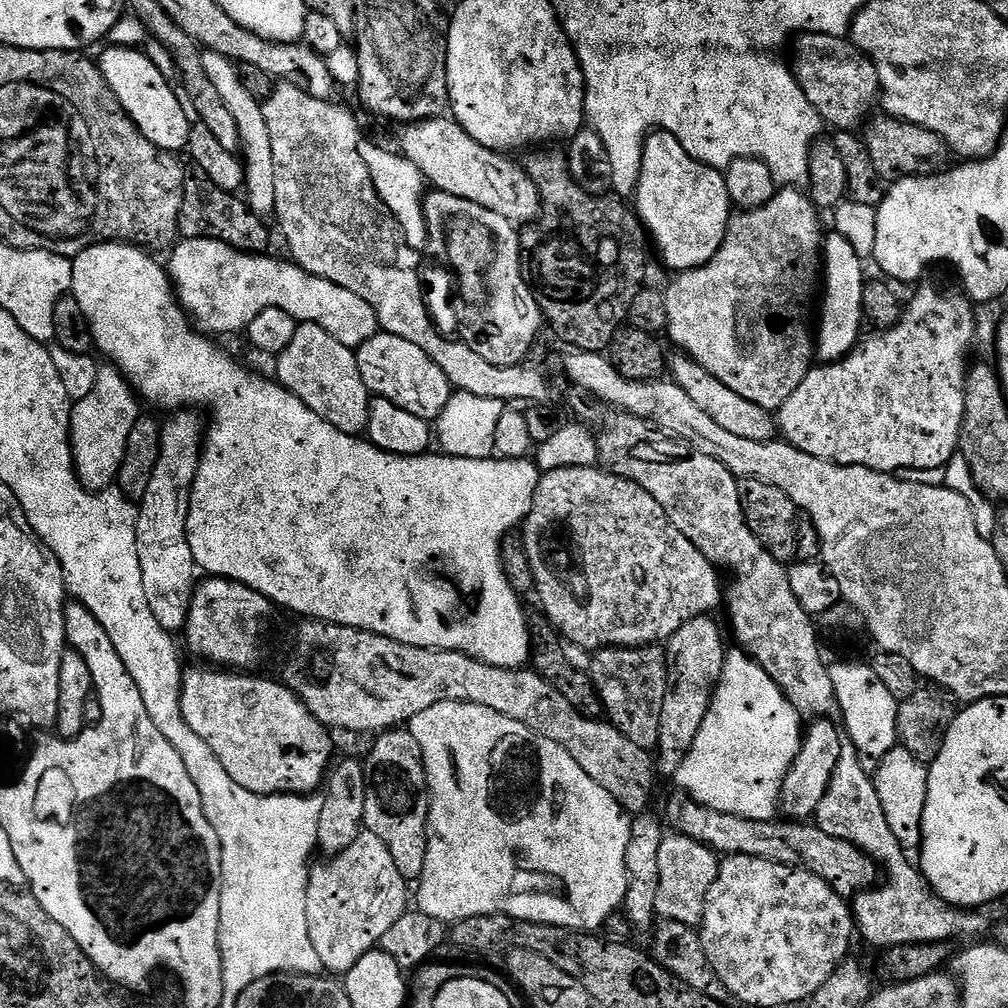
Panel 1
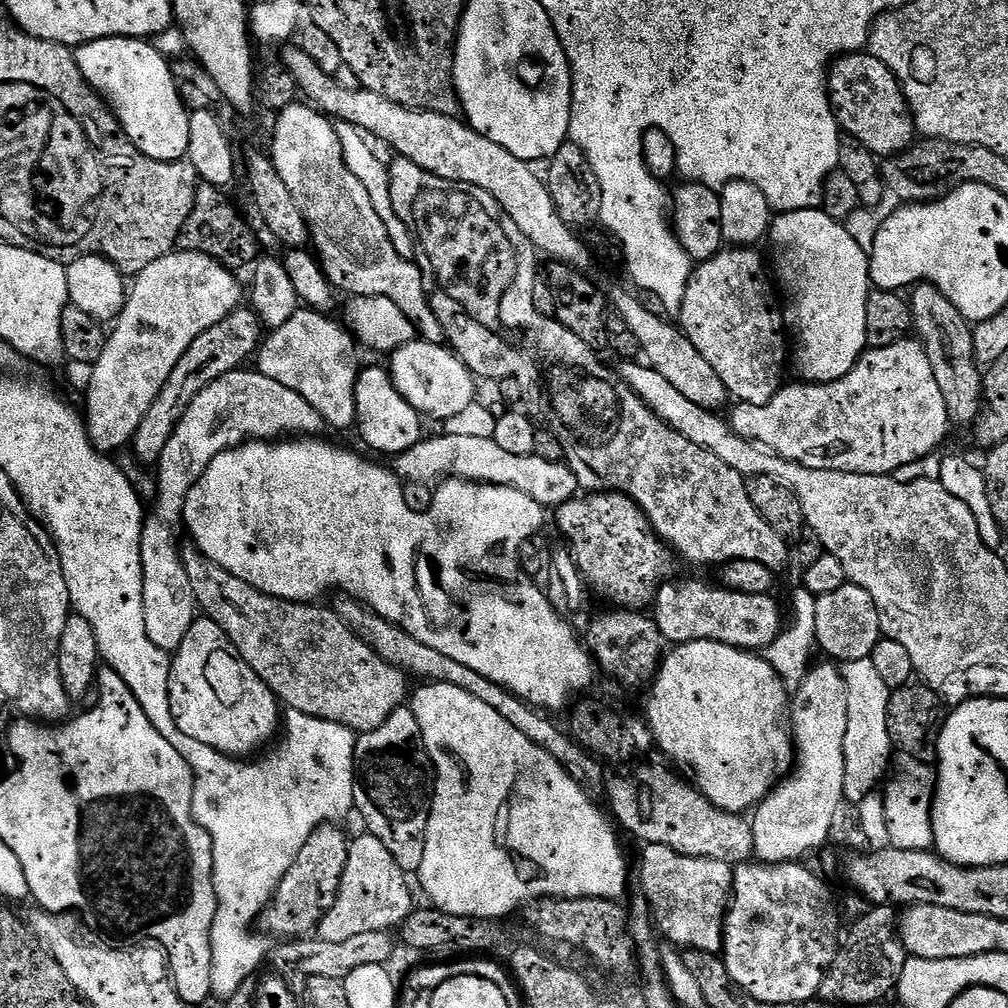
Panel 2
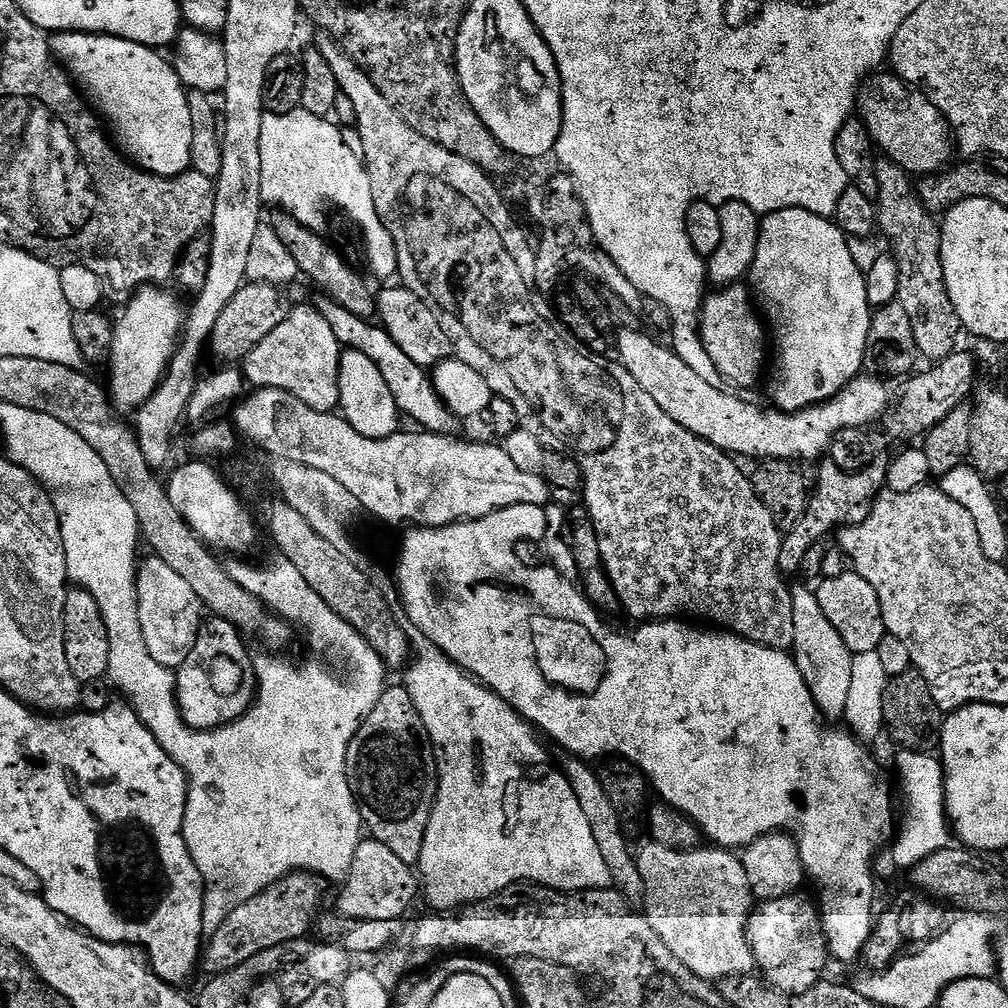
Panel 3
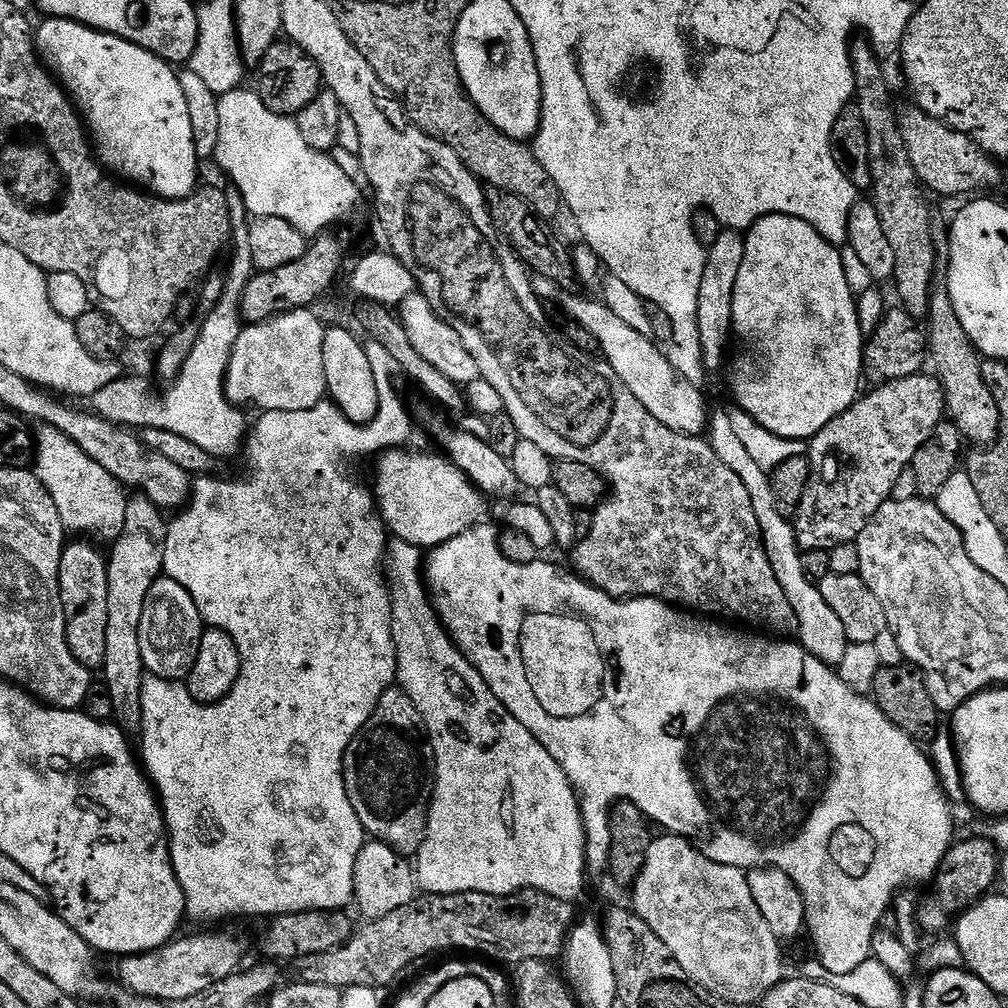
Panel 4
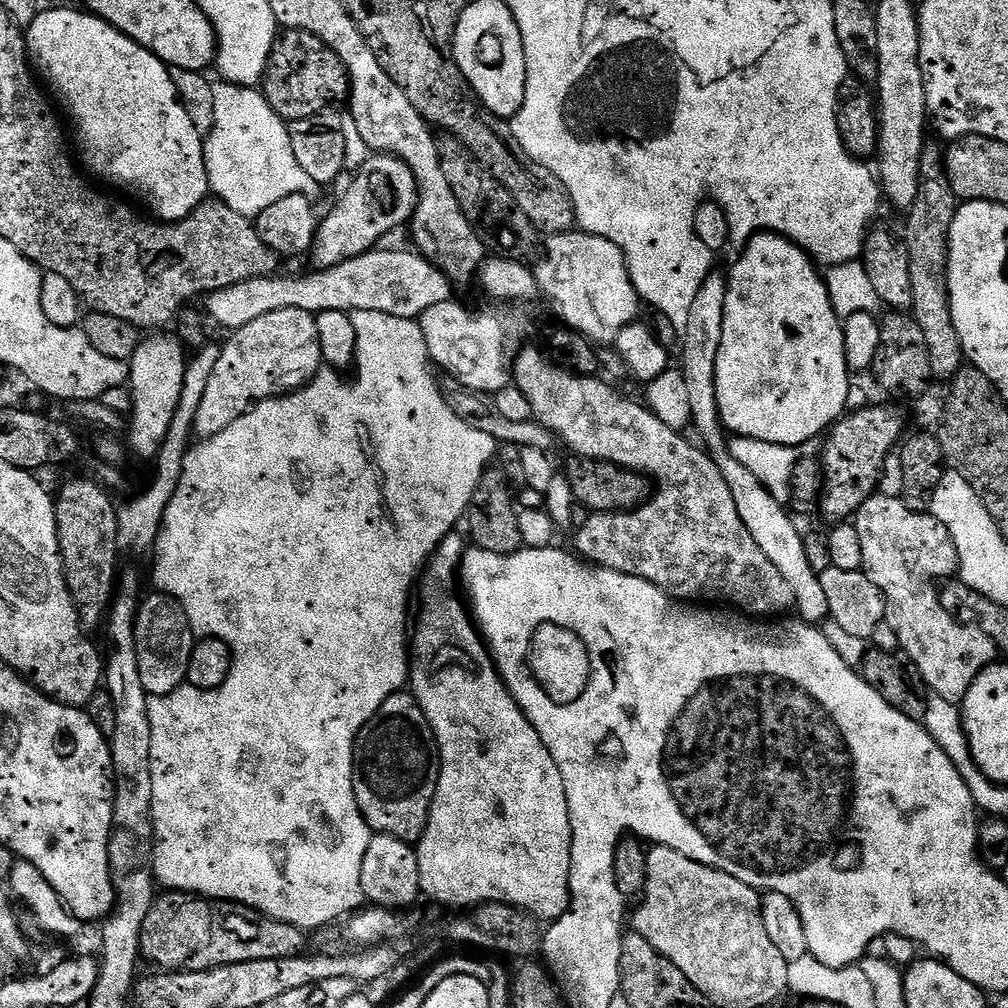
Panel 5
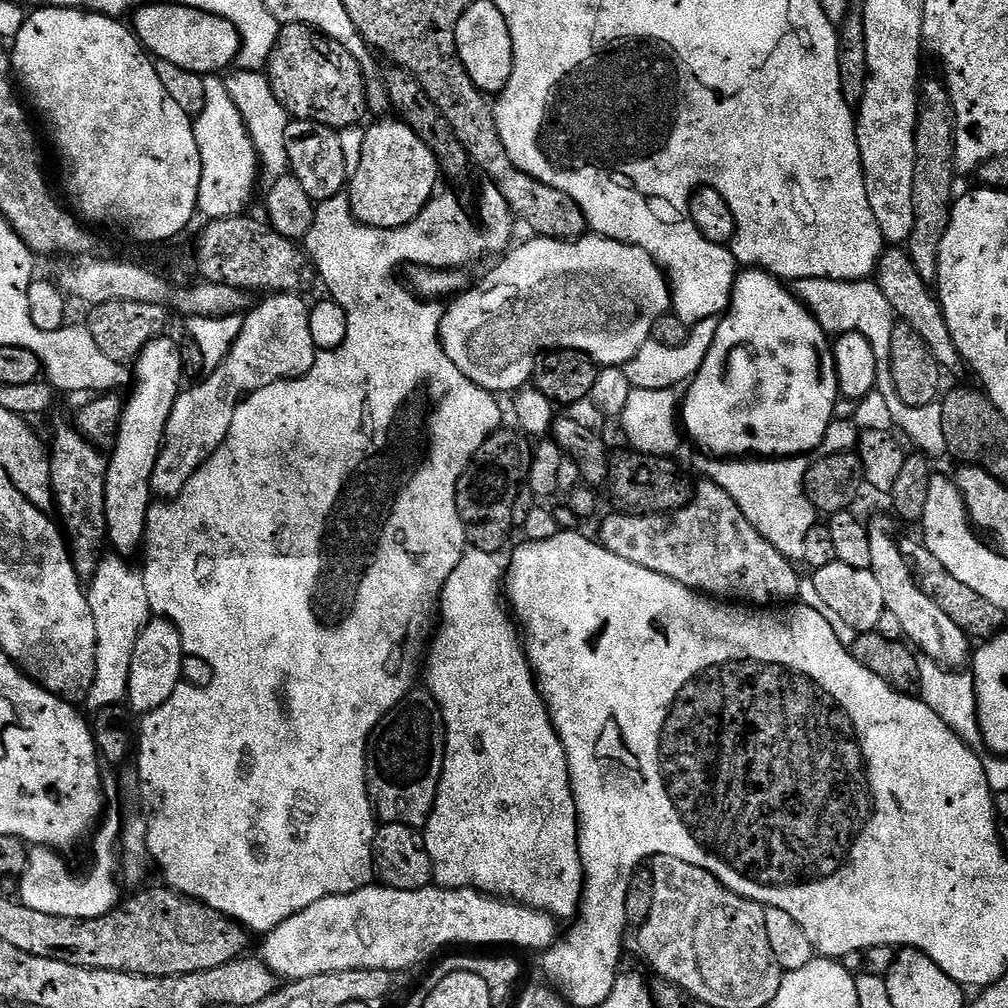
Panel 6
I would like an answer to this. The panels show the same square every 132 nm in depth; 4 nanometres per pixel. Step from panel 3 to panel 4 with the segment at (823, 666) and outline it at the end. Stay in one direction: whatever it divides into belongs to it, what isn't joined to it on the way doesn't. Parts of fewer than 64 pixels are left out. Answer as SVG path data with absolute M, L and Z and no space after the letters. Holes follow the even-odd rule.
M727 411L711 413L706 429L706 439L718 454L718 458L722 458L722 462L726 462L726 466L730 466L730 470L734 470L738 478L742 478L742 486L746 486L746 491L750 494L750 502L754 506L754 518L758 518L766 558L770 560L775 577L782 584L782 589L786 592L786 597L789 598L798 616L799 644L824 664L840 665L849 645L846 629L842 626L838 614L830 610L826 598L822 598L819 583L806 578L806 570L802 570L802 549L796 541L793 521L778 510L778 502L774 498L769 473L762 466L758 466L758 462L754 462L754 457L746 451L744 444L736 435L734 426L730 423Z

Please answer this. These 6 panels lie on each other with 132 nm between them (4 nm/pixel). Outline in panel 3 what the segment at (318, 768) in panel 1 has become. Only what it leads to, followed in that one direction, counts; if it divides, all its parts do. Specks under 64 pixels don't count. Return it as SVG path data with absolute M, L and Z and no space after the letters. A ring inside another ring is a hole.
M212 616L201 623L190 658L175 669L176 704L188 727L209 732L211 728L234 723L252 707L252 701L256 699L256 665L253 657L248 657L244 643L242 633L222 618Z

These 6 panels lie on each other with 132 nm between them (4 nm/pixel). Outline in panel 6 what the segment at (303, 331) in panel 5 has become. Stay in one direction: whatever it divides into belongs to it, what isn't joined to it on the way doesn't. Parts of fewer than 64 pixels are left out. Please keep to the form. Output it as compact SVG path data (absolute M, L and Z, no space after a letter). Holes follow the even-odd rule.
M290 292L265 295L264 301L243 317L241 333L224 360L199 382L183 389L166 422L163 447L154 467L152 491L157 497L182 494L186 482L222 446L236 407L247 393L274 386L279 380L297 380L314 366L318 349L310 330L310 304L304 299Z

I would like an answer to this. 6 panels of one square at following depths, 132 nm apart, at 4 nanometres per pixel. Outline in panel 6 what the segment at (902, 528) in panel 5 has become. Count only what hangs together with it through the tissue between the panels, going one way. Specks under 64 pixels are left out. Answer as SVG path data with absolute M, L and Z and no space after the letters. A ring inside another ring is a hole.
M876 516L868 524L868 533L872 559L870 571L874 578L878 578L878 586L882 586L882 598L887 612L900 619L905 637L927 659L953 670L963 669L973 655L973 641L957 624L950 622L950 618L946 618L946 614L942 614L935 602L926 598L924 591L916 585L916 577L913 576L912 569L905 564L904 557L900 555L897 541L892 541L891 522L884 516Z

